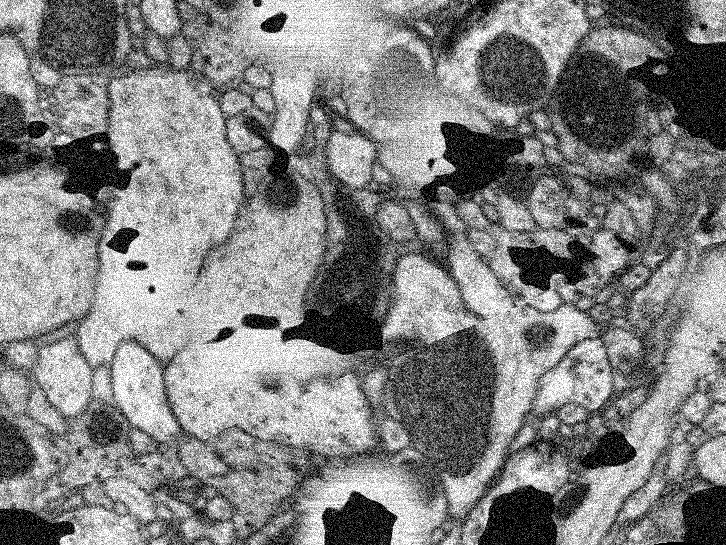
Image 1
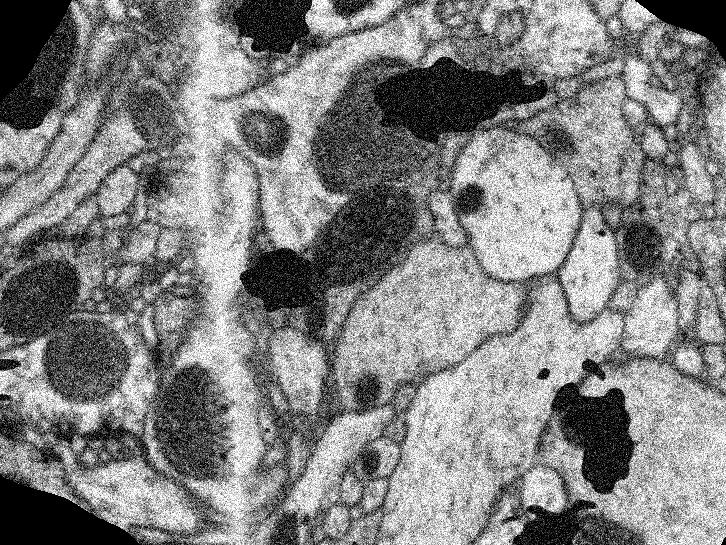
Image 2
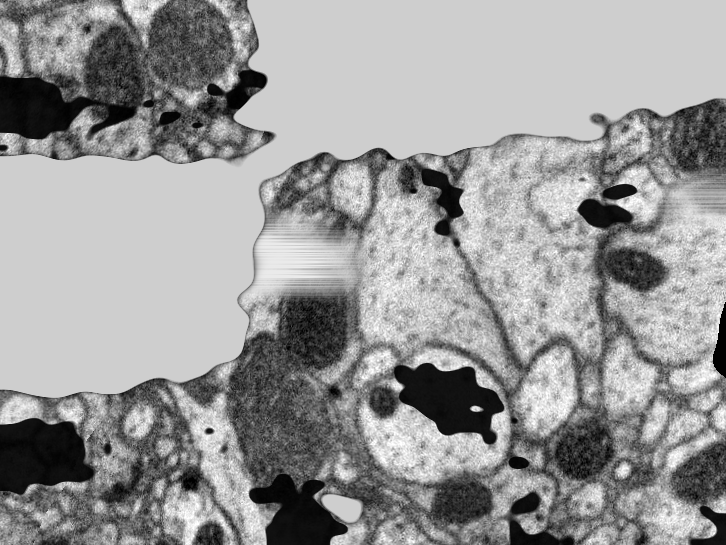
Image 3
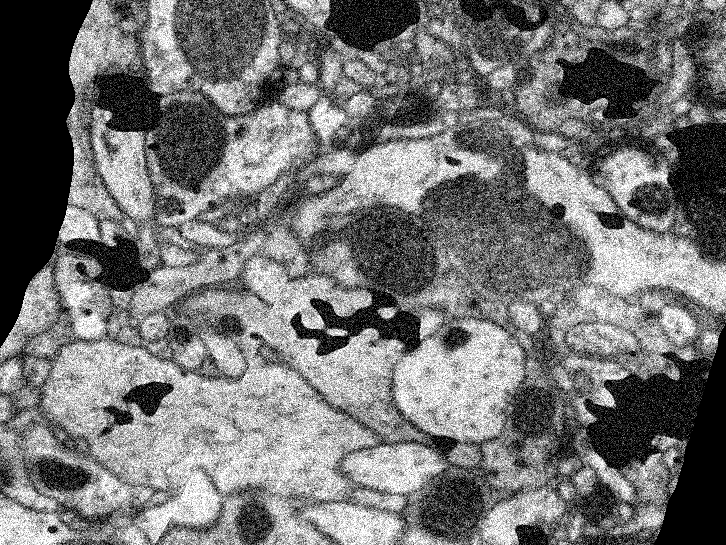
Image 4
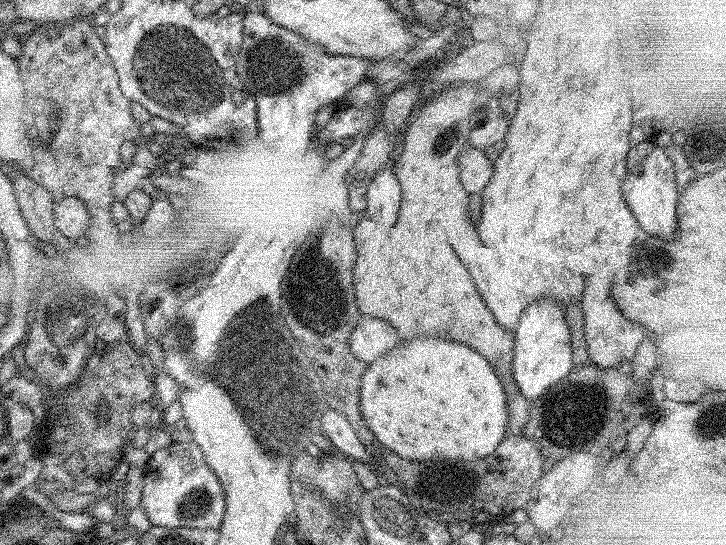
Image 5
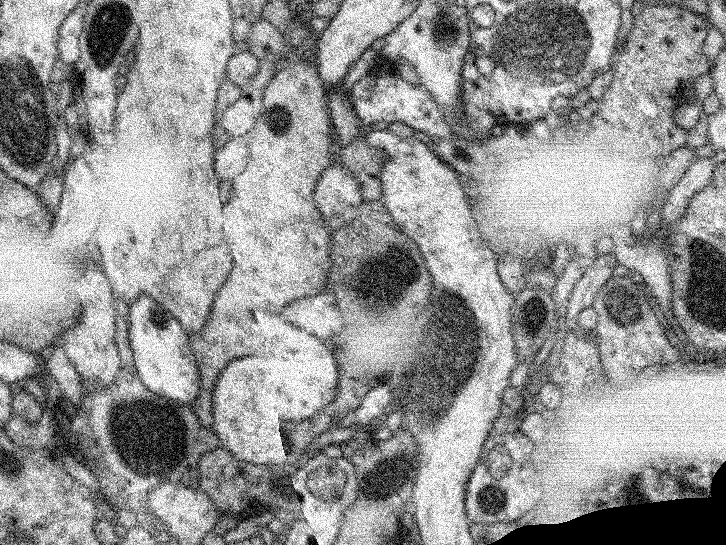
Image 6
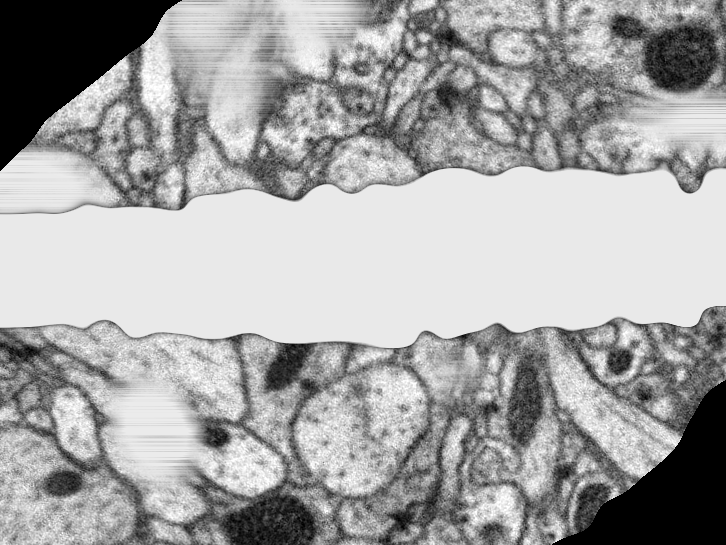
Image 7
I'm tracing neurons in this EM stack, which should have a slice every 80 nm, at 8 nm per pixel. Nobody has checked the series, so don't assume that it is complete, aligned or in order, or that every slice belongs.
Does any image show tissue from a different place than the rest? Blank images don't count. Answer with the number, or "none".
none

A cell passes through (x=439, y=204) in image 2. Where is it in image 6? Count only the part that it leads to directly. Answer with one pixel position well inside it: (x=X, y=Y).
(x=319, y=316)

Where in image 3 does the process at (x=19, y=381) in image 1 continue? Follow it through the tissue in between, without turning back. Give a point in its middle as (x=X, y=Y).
(x=684, y=425)

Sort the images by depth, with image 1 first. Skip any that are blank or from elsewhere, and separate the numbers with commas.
1, 2, 3, 4, 5, 6, 7

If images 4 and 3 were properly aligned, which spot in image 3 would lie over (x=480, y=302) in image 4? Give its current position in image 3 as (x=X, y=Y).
(x=342, y=418)

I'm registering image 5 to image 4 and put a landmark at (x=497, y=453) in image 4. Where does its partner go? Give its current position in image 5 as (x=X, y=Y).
(x=508, y=457)

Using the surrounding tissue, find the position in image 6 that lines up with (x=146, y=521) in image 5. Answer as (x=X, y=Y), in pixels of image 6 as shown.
(x=535, y=508)

